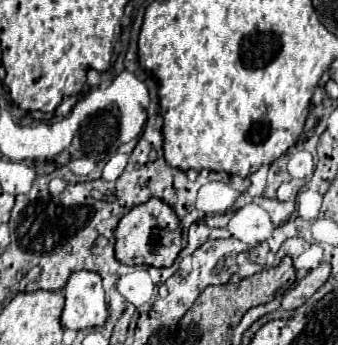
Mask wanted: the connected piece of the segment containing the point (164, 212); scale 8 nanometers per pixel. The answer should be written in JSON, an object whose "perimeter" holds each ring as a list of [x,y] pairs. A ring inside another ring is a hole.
{"perimeter":[[[150,199],[142,205],[132,207],[118,223],[114,231],[116,243],[114,243],[114,253],[116,259],[126,263],[126,265],[148,265],[148,267],[170,267],[180,249],[182,249],[182,225],[176,215],[176,211],[160,201],[160,199]]]}

